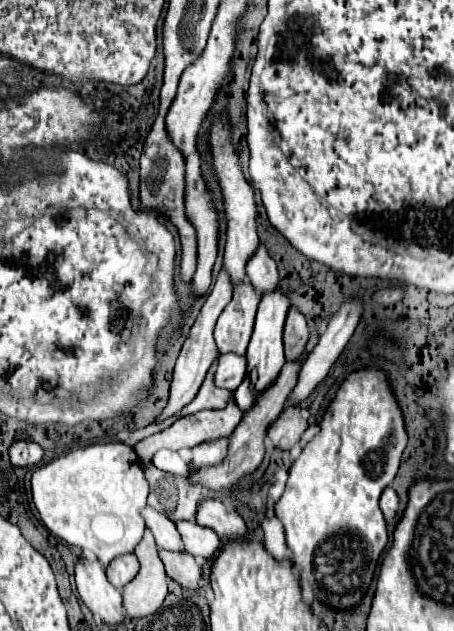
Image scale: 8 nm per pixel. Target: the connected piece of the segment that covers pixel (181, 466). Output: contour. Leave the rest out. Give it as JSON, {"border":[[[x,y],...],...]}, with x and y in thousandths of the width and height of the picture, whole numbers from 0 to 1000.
{"border":[[[355,712],[337,721],[337,737],[355,746],[368,746],[368,750],[381,750],[381,753],[412,753],[412,734],[394,724],[394,718],[385,715],[368,715],[368,712]]]}

